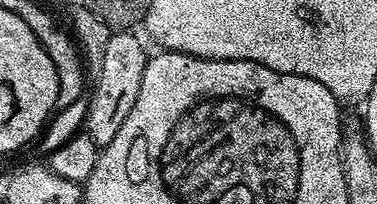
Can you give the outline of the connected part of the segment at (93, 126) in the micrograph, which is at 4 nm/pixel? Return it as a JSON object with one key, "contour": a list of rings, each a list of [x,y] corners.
{"contour":[[[122,29],[115,30],[107,43],[103,69],[93,80],[92,90],[88,95],[84,124],[85,134],[90,135],[100,149],[106,147],[108,141],[112,141],[112,137],[116,137],[116,132],[120,130],[120,125],[124,125],[128,113],[132,113],[132,105],[136,105],[140,81],[144,81],[144,69],[148,58],[148,51],[142,48],[142,42],[141,38],[130,35],[129,30]]]}

